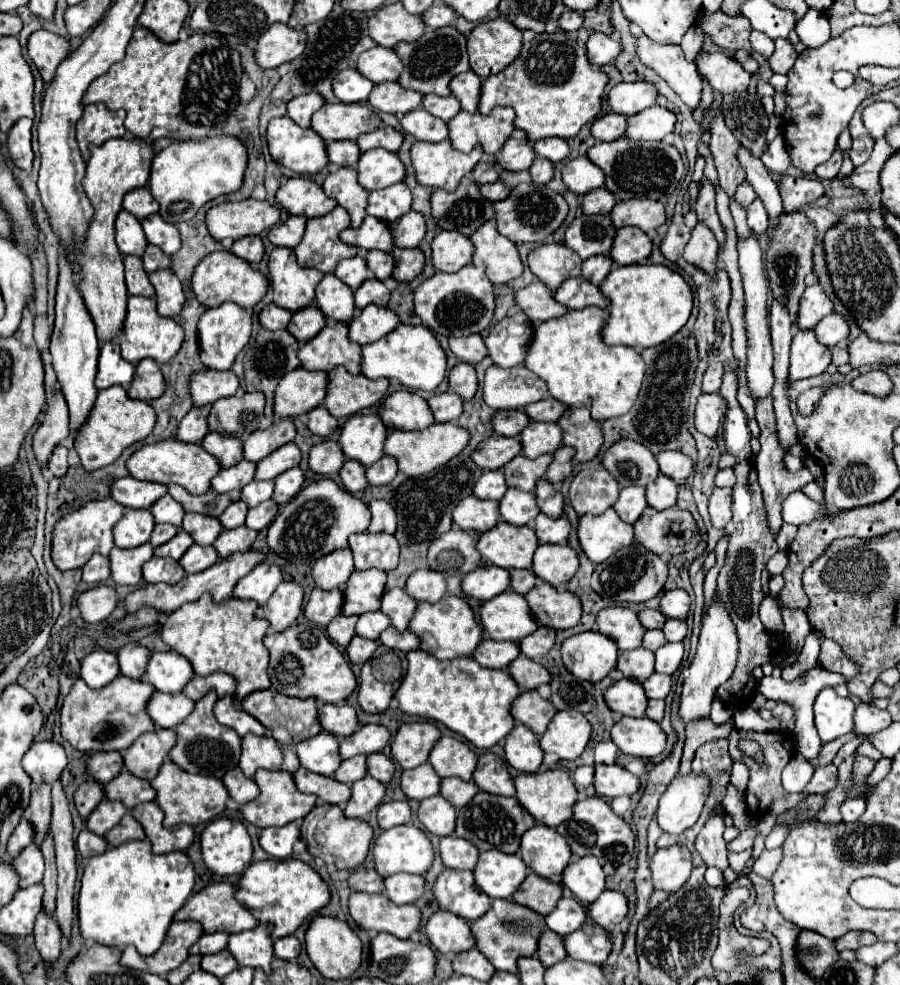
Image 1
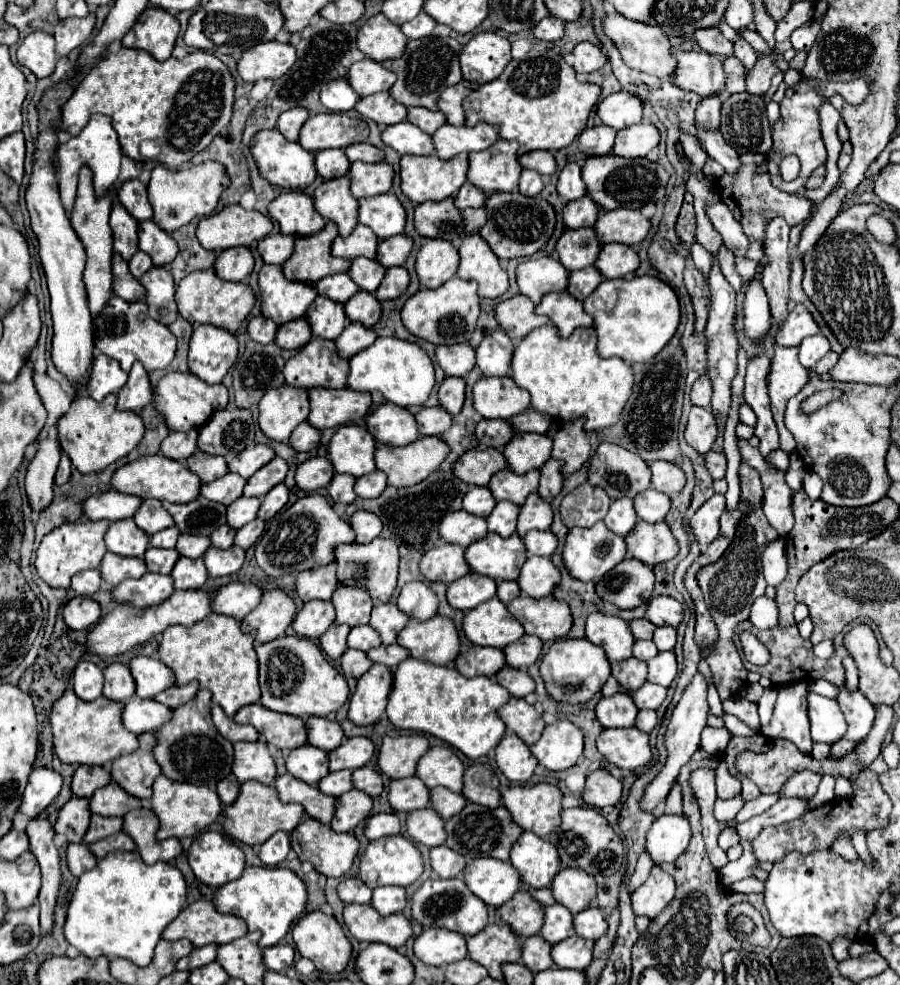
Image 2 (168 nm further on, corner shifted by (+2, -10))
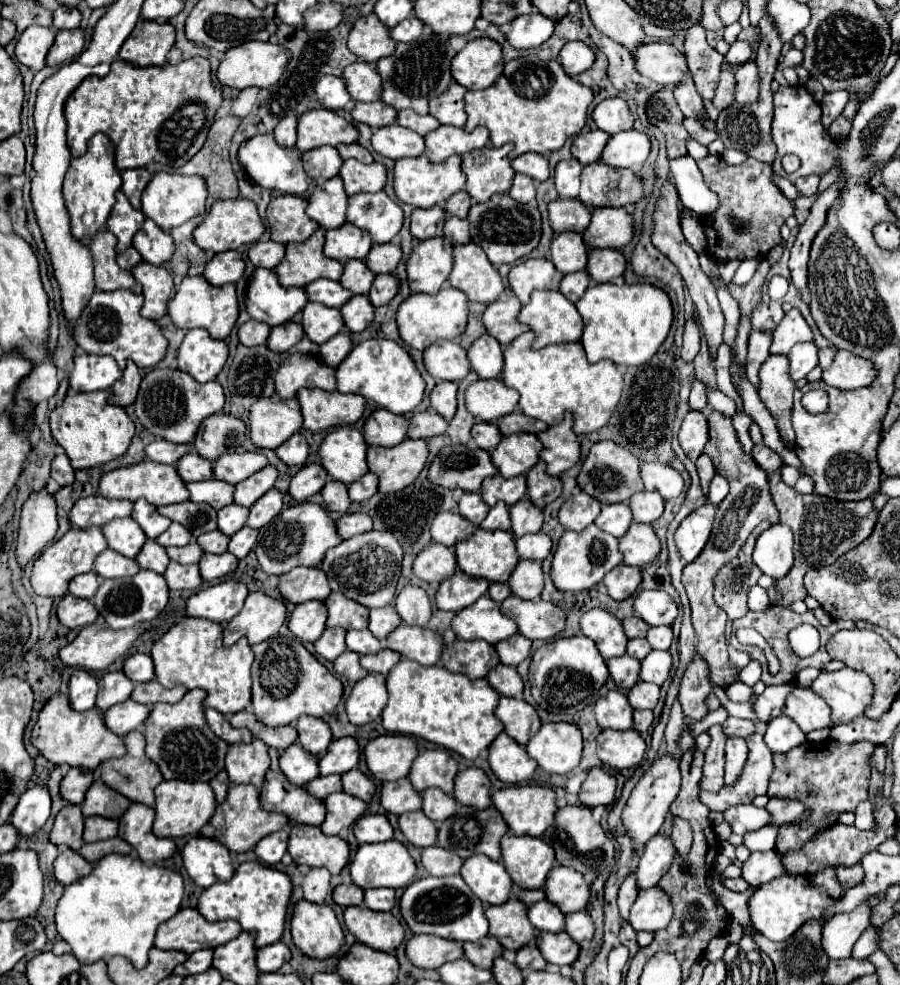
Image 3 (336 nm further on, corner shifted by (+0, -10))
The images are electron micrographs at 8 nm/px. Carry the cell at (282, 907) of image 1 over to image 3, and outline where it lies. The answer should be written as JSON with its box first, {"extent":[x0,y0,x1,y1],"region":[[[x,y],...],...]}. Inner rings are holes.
{"extent":[198,863,292,947],"region":[[[242,863],[236,867],[232,881],[216,883],[202,891],[198,899],[198,913],[206,921],[224,921],[234,919],[242,925],[244,931],[256,931],[256,947],[266,947],[270,943],[280,941],[284,931],[284,917],[288,899],[292,893],[290,877],[278,869],[264,867],[260,863]]]}

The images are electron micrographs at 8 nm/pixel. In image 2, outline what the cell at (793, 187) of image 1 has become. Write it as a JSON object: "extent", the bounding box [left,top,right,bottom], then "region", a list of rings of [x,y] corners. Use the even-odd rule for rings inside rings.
{"extent":[716,165,814,241],"region":[[[744,165],[738,175],[734,175],[734,177],[724,175],[716,183],[716,187],[722,195],[722,201],[730,207],[730,211],[734,213],[734,219],[744,227],[744,233],[748,235],[750,241],[764,239],[764,223],[768,219],[784,217],[788,225],[798,225],[810,217],[812,207],[814,207],[814,203],[802,195],[792,195],[792,193],[776,189],[770,181],[770,173],[766,169],[758,169],[758,167],[766,167],[766,165]]]}

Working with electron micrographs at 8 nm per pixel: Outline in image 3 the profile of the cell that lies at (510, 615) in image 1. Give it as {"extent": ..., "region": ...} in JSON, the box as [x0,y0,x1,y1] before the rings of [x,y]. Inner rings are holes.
{"extent":[452,595,518,645],"region":[[[488,595],[480,597],[470,607],[456,613],[452,619],[452,631],[458,639],[484,639],[490,645],[496,645],[502,639],[518,633],[516,623],[500,613],[500,605]]]}

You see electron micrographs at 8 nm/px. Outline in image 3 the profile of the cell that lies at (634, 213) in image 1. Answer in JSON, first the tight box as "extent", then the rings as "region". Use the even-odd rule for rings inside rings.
{"extent":[582,207,632,251],"region":[[[596,207],[592,209],[592,219],[582,239],[590,249],[620,251],[632,239],[632,215],[626,209]]]}

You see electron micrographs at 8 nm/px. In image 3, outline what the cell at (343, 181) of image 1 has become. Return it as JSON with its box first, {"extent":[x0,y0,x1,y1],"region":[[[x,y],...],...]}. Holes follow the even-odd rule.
{"extent":[306,177,346,229],"region":[[[340,177],[320,181],[308,199],[306,215],[324,229],[340,227],[346,221],[346,197]]]}

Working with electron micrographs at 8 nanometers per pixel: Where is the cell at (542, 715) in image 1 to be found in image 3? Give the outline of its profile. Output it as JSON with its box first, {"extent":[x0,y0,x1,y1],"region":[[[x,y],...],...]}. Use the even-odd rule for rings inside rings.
{"extent":[496,697,540,747],"region":[[[500,697],[500,705],[496,707],[496,717],[504,723],[504,731],[522,747],[536,735],[540,729],[540,719],[536,709],[522,699]]]}

